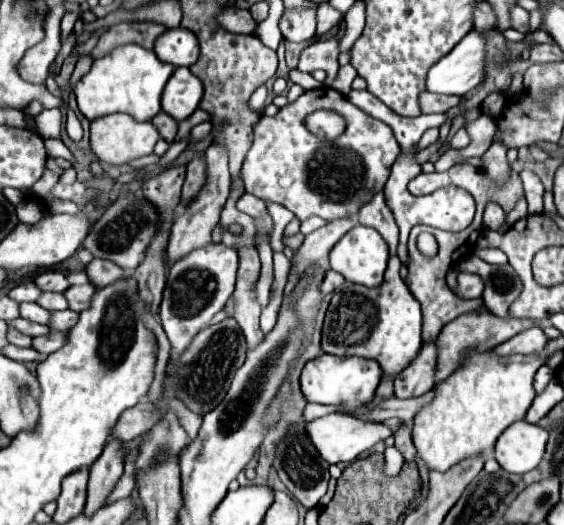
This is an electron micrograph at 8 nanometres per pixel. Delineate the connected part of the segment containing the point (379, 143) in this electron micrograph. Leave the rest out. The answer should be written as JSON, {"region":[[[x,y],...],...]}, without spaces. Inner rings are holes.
{"region":[[[329,87],[305,91],[273,117],[261,115],[253,129],[255,139],[241,169],[245,191],[287,207],[299,221],[313,215],[327,221],[357,217],[361,205],[385,187],[389,169],[401,149],[389,125],[369,117],[345,95]],[[319,109],[335,111],[345,119],[345,131],[337,139],[317,137],[305,127],[305,117]]]}

